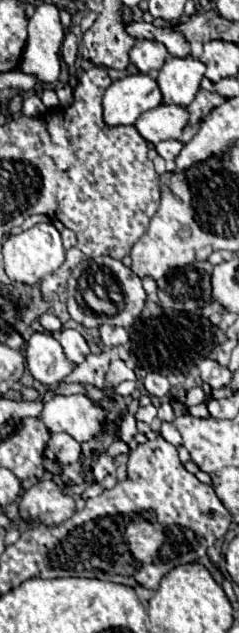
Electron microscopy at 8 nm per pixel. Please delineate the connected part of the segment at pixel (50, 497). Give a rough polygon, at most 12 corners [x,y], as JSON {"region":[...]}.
{"region":[[53,481],[23,491],[23,519],[59,525],[75,513],[73,497]]}

